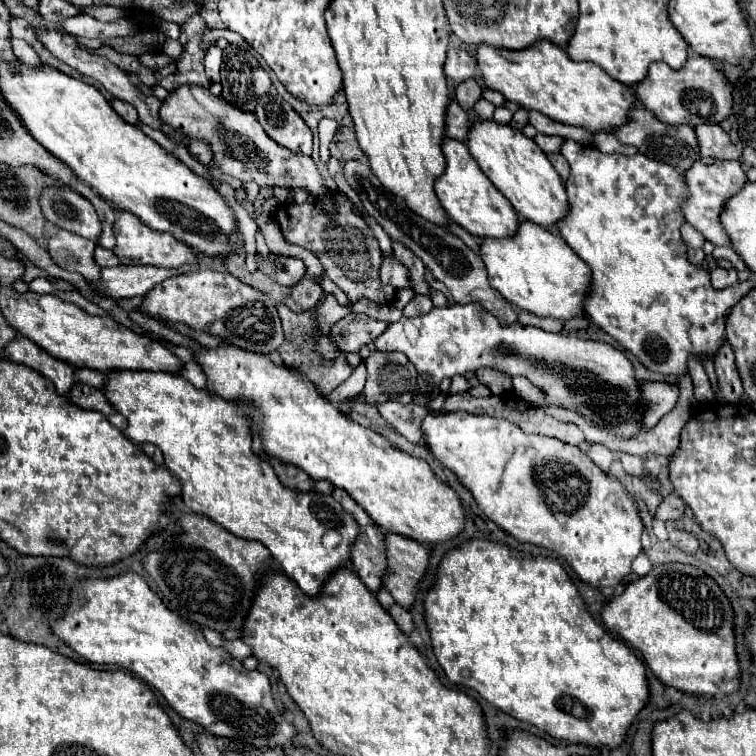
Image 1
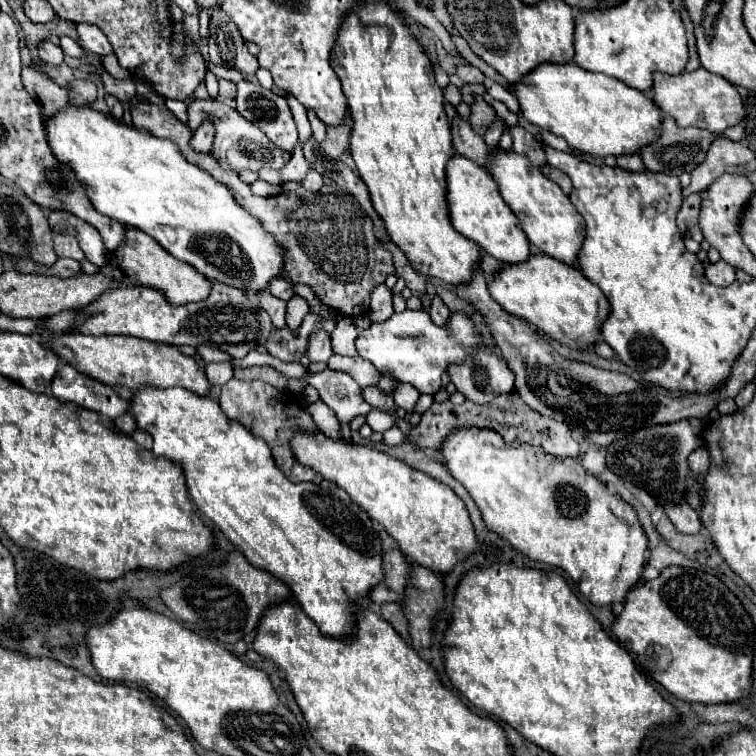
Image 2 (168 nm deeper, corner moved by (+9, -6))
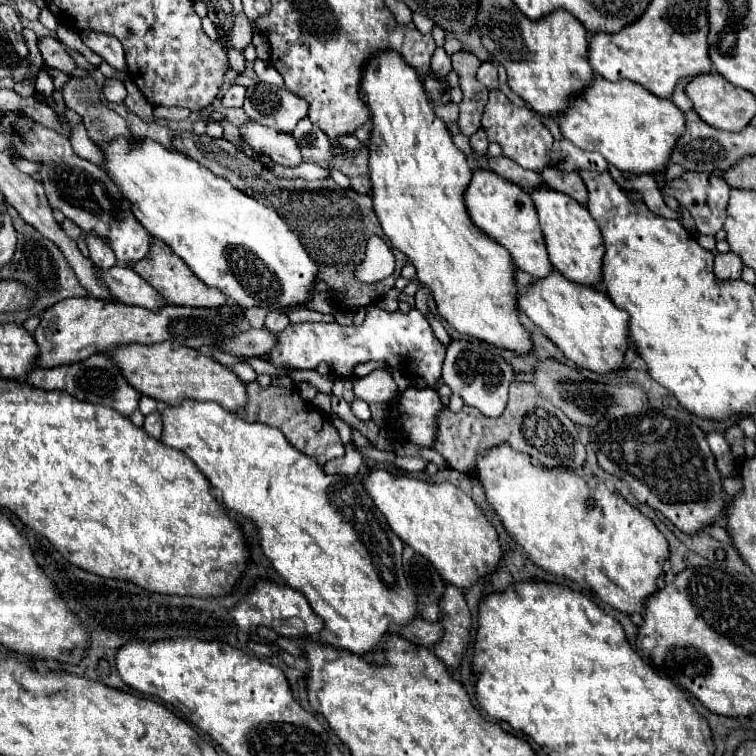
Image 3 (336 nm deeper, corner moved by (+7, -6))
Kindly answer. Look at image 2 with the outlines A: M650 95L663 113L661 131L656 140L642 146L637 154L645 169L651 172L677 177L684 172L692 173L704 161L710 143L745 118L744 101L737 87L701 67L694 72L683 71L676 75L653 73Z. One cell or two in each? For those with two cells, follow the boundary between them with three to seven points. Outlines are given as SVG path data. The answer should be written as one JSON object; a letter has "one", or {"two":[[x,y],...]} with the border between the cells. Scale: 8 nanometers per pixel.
{"A":{"two":[[663,115],[668,115],[677,127],[699,127],[717,135]]}}

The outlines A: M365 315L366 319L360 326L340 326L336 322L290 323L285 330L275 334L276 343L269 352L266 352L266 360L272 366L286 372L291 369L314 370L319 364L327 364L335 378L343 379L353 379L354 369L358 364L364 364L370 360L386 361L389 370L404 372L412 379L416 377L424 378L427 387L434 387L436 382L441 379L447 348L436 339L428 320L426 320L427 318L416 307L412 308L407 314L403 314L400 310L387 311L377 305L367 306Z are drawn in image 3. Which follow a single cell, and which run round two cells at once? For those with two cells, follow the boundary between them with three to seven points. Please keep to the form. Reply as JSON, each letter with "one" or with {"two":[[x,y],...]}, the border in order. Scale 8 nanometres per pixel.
{"A":"one"}

